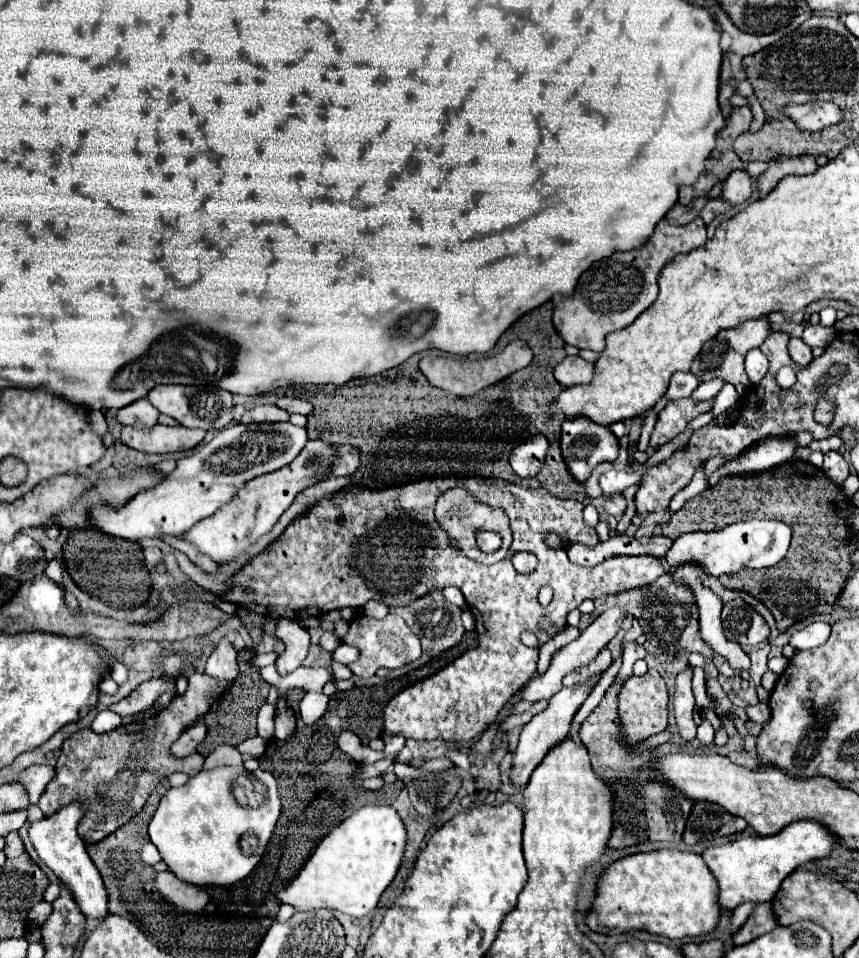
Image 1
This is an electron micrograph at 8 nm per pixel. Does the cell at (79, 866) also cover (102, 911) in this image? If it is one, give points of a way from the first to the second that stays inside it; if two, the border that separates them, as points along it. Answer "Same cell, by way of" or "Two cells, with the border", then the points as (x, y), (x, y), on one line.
Same cell, by way of (96, 882)

